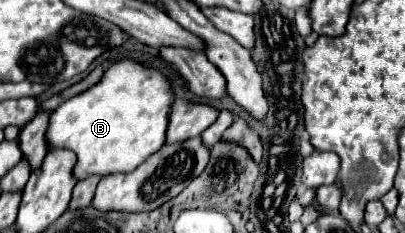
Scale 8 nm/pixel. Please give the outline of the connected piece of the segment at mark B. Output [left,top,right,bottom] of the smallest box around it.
[46,59,172,181]

